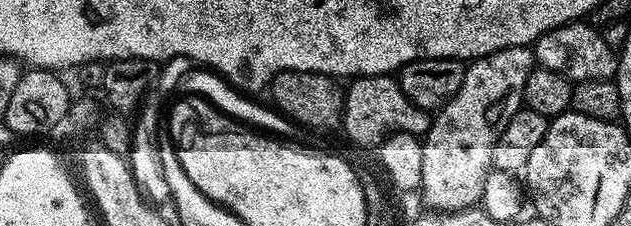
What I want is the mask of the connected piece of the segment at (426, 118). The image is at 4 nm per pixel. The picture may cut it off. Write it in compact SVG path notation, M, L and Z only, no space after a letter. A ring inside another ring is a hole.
M394 75L385 76L360 76L346 85L343 97L343 123L342 131L347 131L347 136L355 144L372 144L378 146L394 132L404 132L422 137L431 128L432 113L425 108L419 108L401 90L398 79Z

